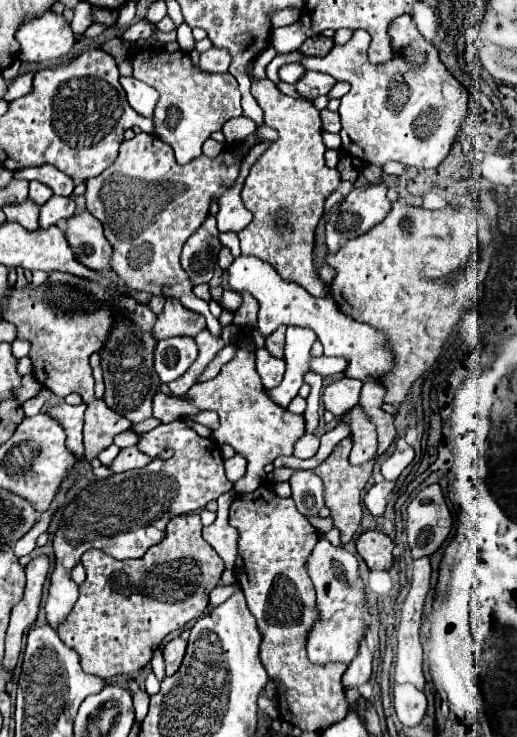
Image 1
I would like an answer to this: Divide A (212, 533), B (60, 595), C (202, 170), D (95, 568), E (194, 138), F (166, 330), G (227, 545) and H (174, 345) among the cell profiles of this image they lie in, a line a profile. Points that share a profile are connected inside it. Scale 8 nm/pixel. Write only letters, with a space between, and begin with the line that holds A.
A G
B
C
D
E
F
H

